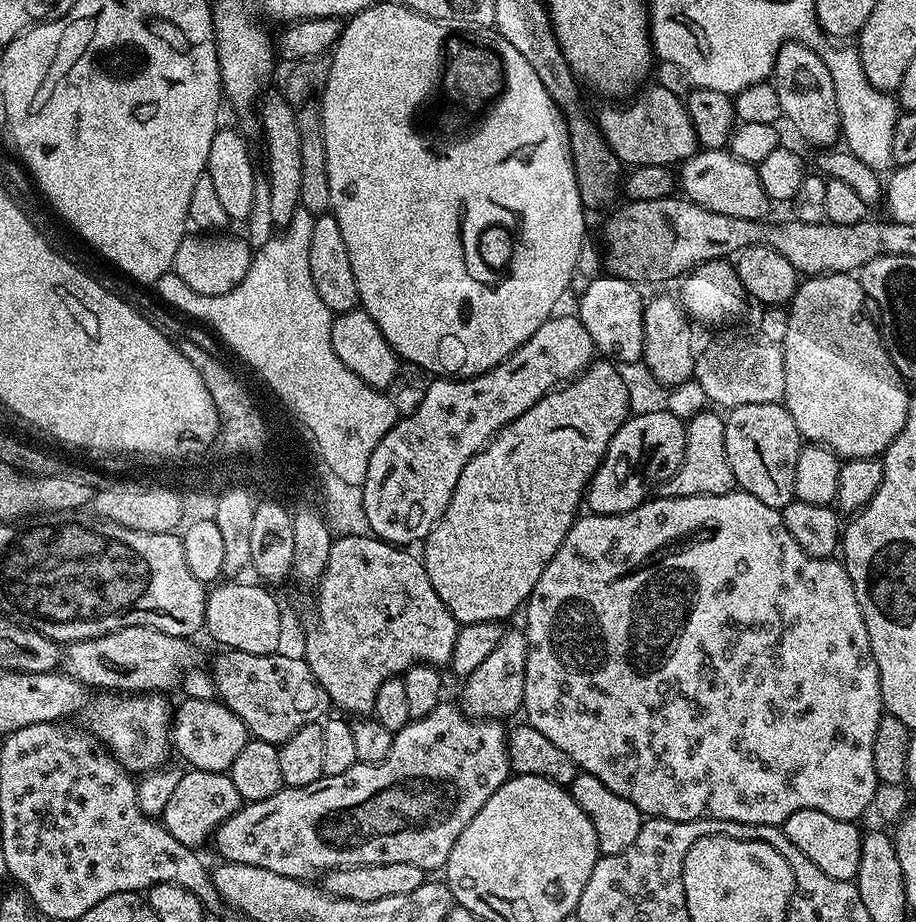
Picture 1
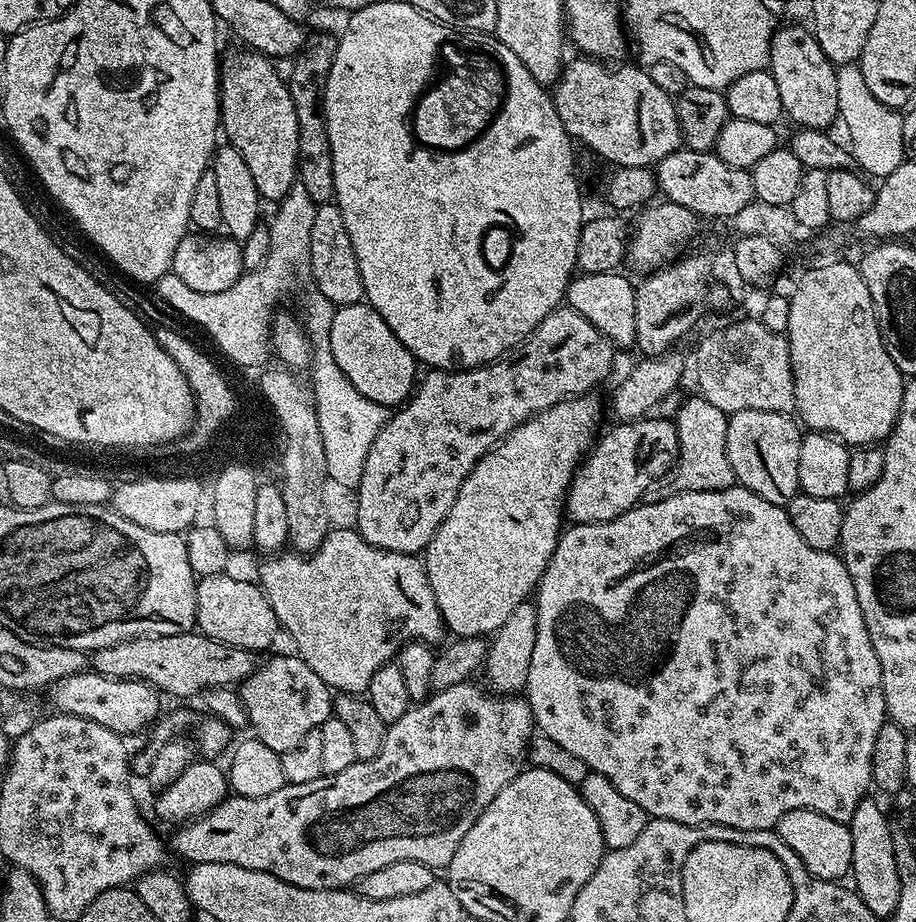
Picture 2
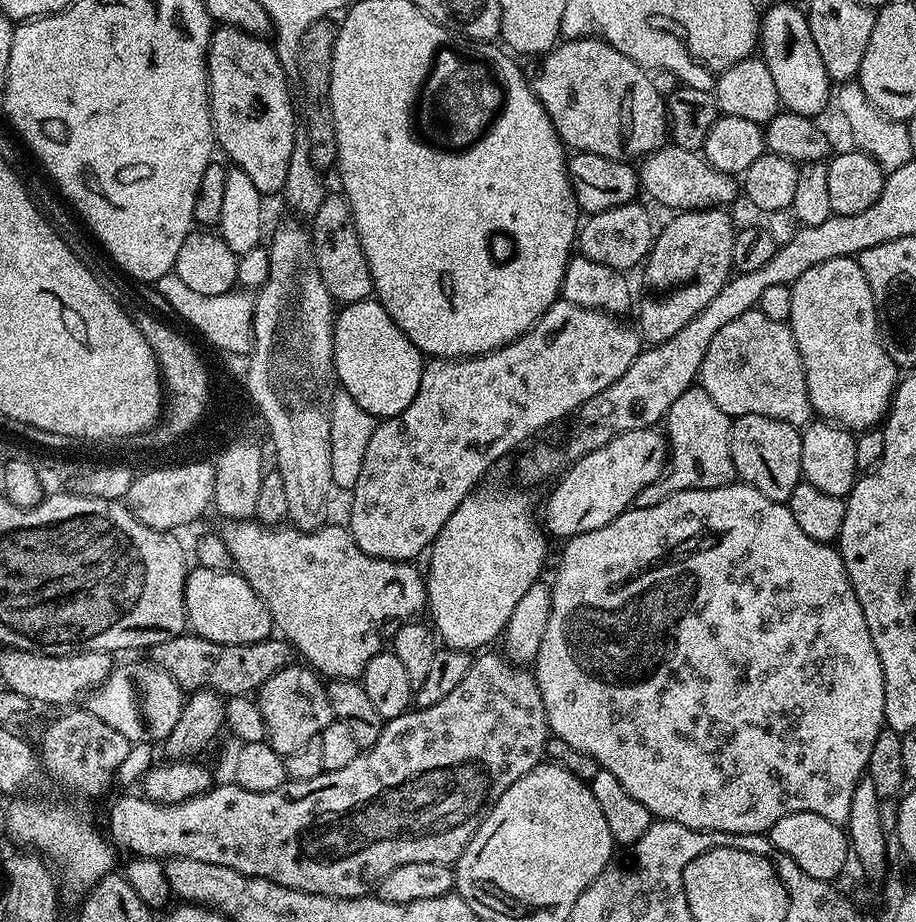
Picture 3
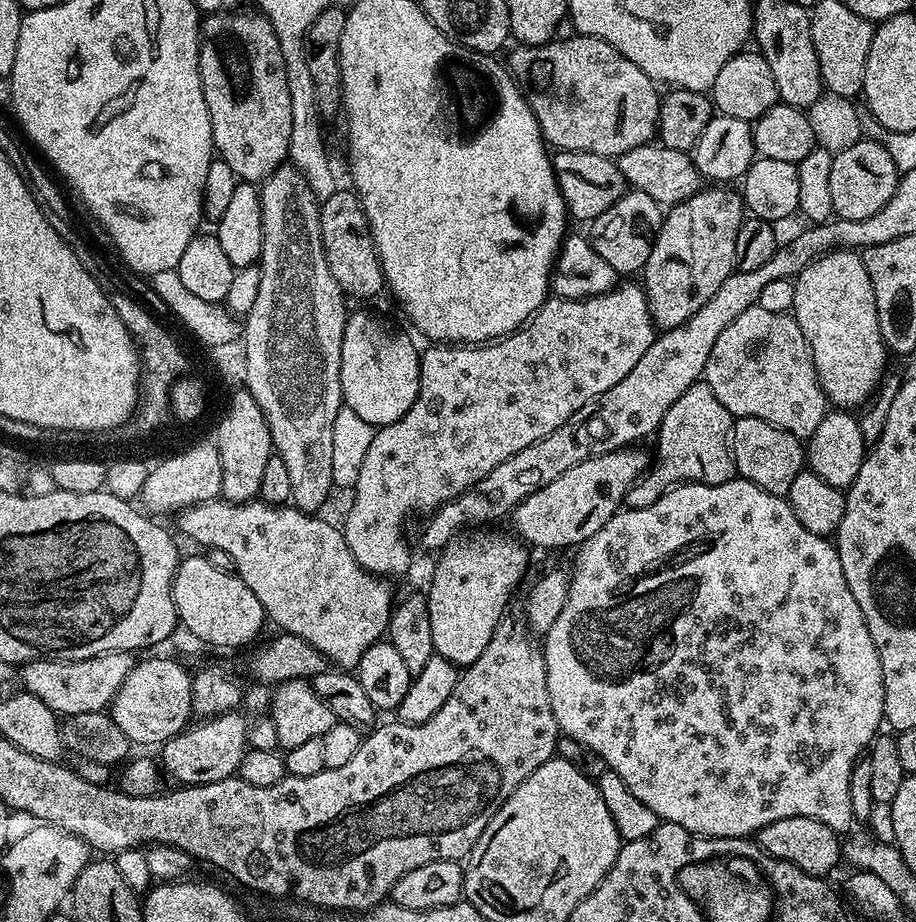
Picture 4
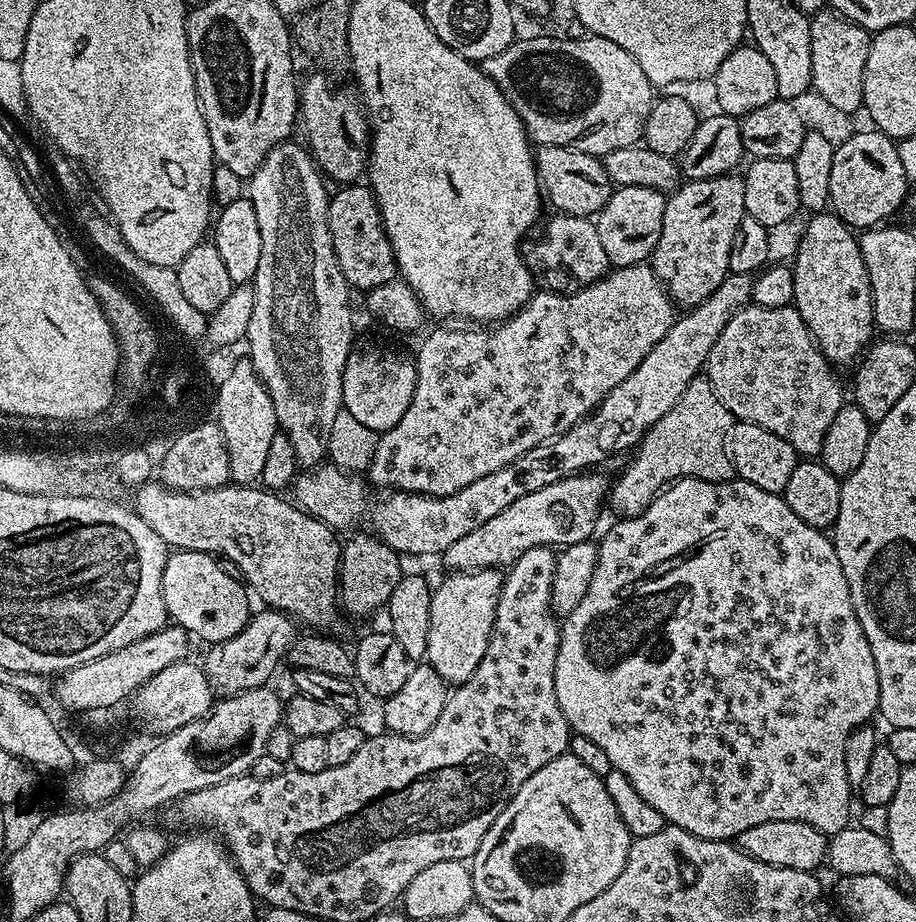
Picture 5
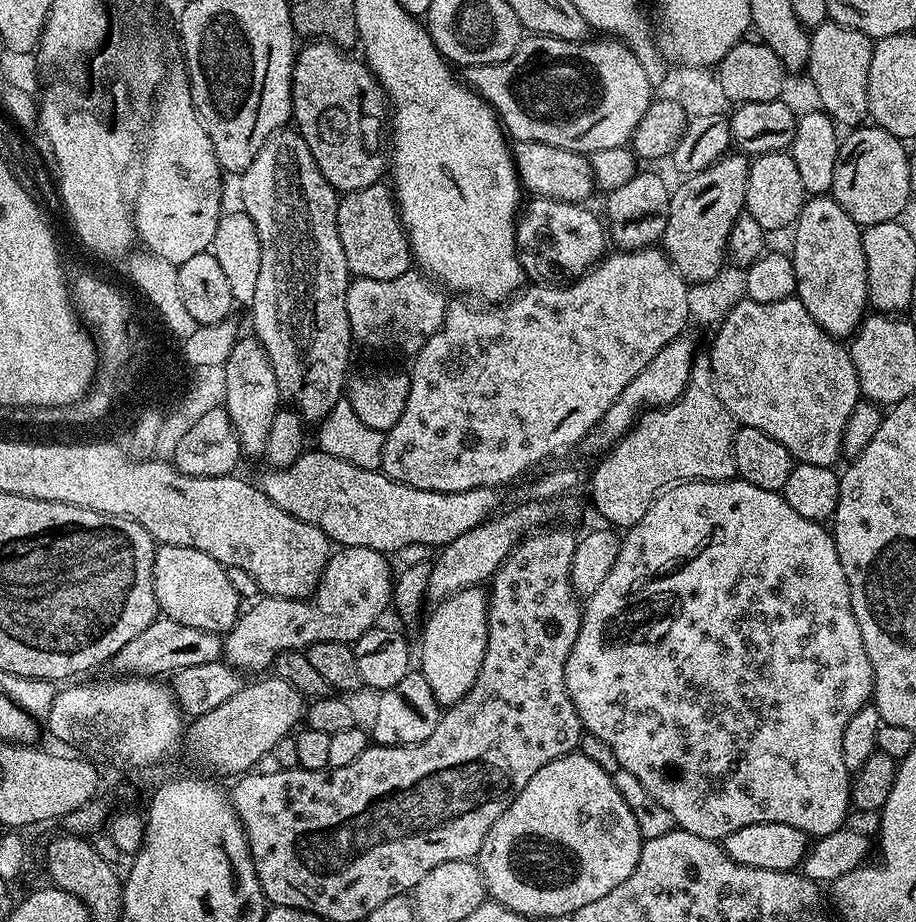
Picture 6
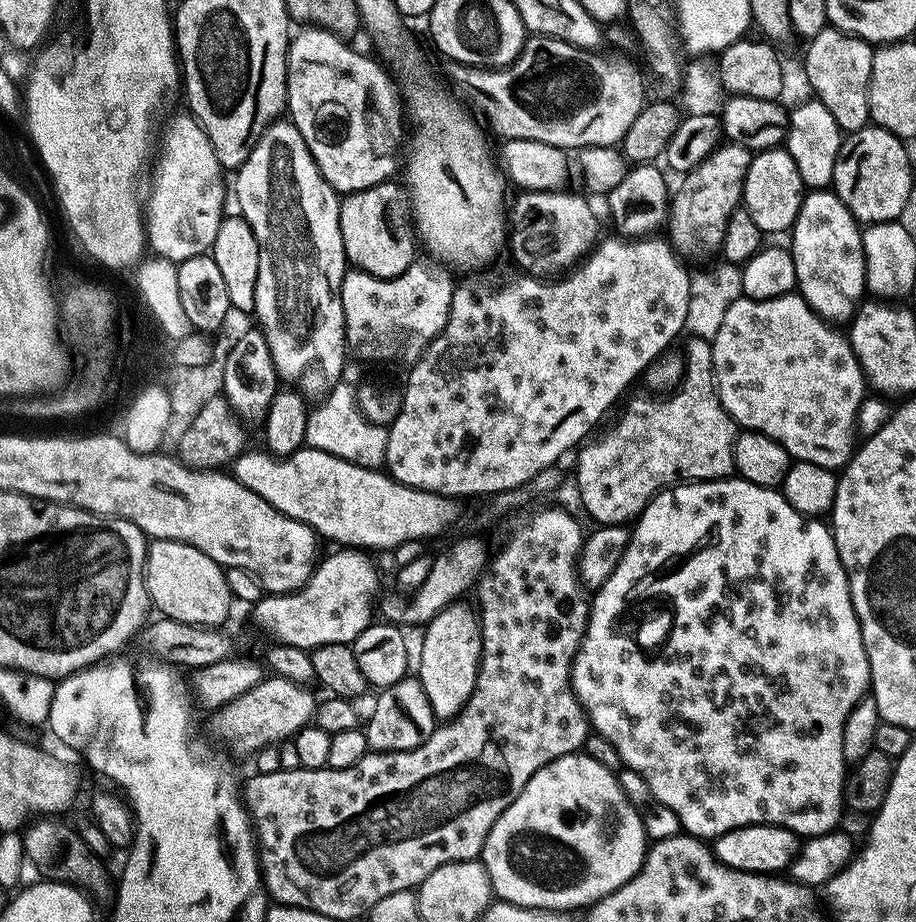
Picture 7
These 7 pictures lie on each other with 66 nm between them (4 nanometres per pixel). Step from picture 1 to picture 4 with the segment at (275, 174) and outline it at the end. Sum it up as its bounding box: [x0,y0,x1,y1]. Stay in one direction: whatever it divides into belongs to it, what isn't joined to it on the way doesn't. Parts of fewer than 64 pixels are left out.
[200,10,290,185]

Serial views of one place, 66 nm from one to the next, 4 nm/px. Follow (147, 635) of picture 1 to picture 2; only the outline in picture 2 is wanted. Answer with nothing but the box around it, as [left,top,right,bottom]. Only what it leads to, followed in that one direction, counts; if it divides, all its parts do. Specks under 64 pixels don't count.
[91,631,258,697]

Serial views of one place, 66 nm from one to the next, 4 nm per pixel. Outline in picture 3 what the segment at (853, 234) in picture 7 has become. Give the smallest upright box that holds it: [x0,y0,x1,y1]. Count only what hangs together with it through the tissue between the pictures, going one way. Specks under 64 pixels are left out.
[787,256,898,430]

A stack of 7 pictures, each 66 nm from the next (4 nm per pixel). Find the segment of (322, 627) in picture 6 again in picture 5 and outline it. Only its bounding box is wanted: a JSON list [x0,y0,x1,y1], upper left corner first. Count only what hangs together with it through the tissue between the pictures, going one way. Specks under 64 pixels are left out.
[202,530,402,697]

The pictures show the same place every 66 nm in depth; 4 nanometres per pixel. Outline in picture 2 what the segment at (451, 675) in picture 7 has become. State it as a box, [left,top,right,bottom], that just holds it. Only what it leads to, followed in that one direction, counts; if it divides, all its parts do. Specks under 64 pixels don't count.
[422,394,600,637]

